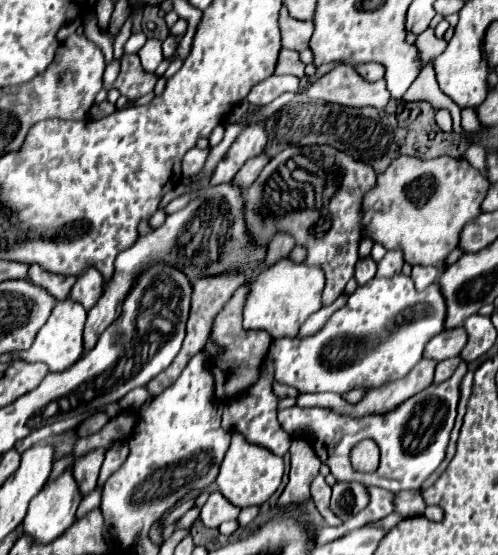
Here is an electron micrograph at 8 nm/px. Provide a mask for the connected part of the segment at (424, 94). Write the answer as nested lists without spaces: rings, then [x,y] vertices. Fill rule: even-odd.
[[[428,62],[420,76],[416,78],[416,82],[408,88],[408,92],[402,96],[404,102],[414,102],[414,100],[430,100],[434,106],[440,106],[440,108],[446,108],[450,114],[452,114],[452,120],[454,120],[454,132],[458,134],[464,134],[462,126],[460,126],[460,108],[446,96],[440,92],[438,88],[438,82],[436,82],[436,74],[434,74],[433,62]]]

